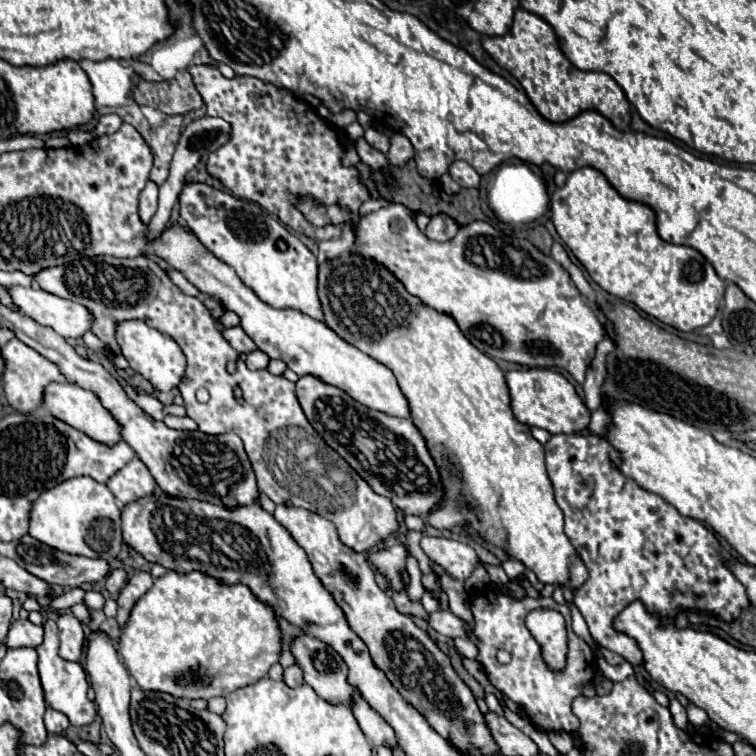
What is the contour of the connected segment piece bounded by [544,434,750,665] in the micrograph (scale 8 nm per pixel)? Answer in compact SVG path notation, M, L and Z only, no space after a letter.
M566 435L566 441L548 441L544 447L554 497L564 513L564 531L590 573L588 581L578 589L574 603L600 647L622 655L632 665L642 665L642 655L634 639L612 629L612 619L636 599L640 599L650 611L664 617L676 617L678 611L686 609L700 609L720 617L722 621L734 621L742 609L750 607L744 585L724 565L724 561L730 559L730 553L722 549L712 531L708 531L700 521L680 515L662 497L642 489L636 481L624 477L618 467L612 467L610 461L618 461L618 453L604 437Z

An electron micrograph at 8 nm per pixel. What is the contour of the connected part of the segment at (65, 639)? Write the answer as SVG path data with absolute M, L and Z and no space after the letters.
M62 613L56 623L60 631L60 657L66 661L80 661L86 641L82 623L72 613Z

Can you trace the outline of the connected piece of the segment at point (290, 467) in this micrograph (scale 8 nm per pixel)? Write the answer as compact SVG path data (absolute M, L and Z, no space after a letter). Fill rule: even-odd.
M100 255L100 257L82 257L74 263L68 265L60 265L60 267L52 267L52 269L42 269L40 273L36 273L36 277L32 277L34 281L38 281L38 285L58 297L66 297L70 301L76 301L88 309L92 309L94 313L94 335L98 339L102 339L110 351L114 355L120 355L120 347L114 339L114 331L116 331L116 323L126 321L126 319L142 319L146 321L150 327L158 329L160 333L174 337L174 341L180 345L182 353L186 355L186 371L180 379L180 395L184 399L184 409L188 413L188 417L192 417L198 423L198 429L202 433L208 435L220 435L220 433L236 433L242 443L244 449L250 457L250 463L256 471L258 477L258 487L264 495L268 495L274 503L286 503L286 505L296 505L296 507L304 507L312 513L320 513L326 519L330 519L336 529L338 535L342 539L344 545L348 545L350 549L364 553L374 545L380 545L392 537L396 537L398 533L398 521L396 521L396 511L394 505L388 497L376 495L372 491L372 487L362 481L362 477L358 473L352 471L352 467L340 457L336 455L322 439L320 435L312 429L312 425L308 423L308 419L304 417L304 411L300 409L300 403L296 399L294 393L294 383L290 383L284 377L274 377L268 371L250 371L240 359L238 359L238 351L224 339L224 335L218 331L210 311L204 307L204 303L198 297L190 297L184 295L180 291L180 287L176 287L170 277L158 269L156 273L150 269L150 259L140 255L140 257L132 257L132 259L118 259L118 257L110 257L110 255ZM228 361L236 361L238 369L234 375L226 373L226 363ZM240 385L246 403L238 405L234 401L232 395L232 387ZM200 387L206 387L210 393L210 399L206 403L200 403L196 399L196 391ZM338 471L338 483L330 483L330 475Z

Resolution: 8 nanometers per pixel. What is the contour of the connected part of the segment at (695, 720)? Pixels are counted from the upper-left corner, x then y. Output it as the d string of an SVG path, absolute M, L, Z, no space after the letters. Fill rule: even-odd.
M688 705L688 721L694 725L694 727L700 727L700 725L708 725L710 723L710 719L708 719L708 715L704 713L704 709L700 709L700 707L696 707L696 705Z

